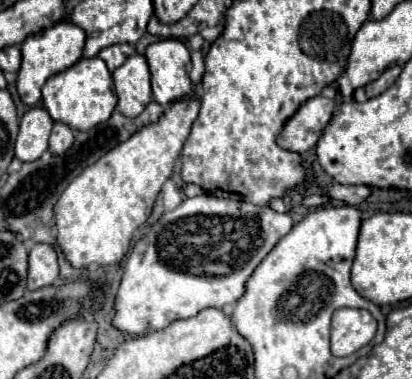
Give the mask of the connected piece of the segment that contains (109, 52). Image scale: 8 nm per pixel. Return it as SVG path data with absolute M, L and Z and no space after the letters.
M111 45L111 47L105 47L99 57L107 63L109 71L115 71L119 65L125 63L127 57L131 57L135 53L135 47L133 45Z

